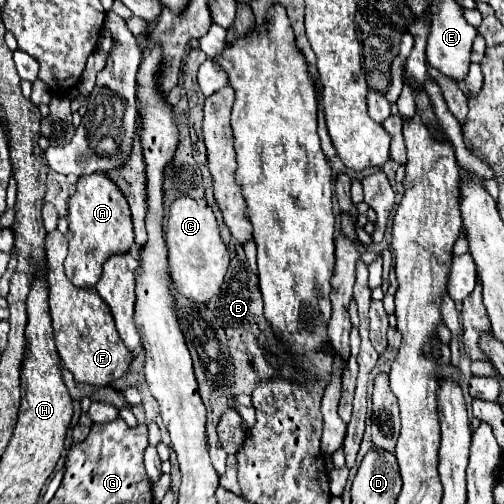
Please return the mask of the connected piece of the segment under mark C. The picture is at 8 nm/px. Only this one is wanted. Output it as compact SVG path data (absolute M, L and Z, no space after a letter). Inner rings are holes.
M188 196L176 198L168 212L166 246L168 246L170 280L178 294L186 296L192 302L208 302L212 296L216 296L220 292L230 256L220 238L220 228L218 228L216 216L208 206L196 202Z

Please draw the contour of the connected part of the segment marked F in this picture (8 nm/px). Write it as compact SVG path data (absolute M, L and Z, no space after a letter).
M58 230L46 234L46 264L48 264L48 304L54 328L54 342L60 360L72 372L78 382L92 386L108 386L112 380L122 378L128 372L132 354L124 348L116 326L112 324L112 314L108 312L104 300L94 290L76 288L64 271L68 240Z

